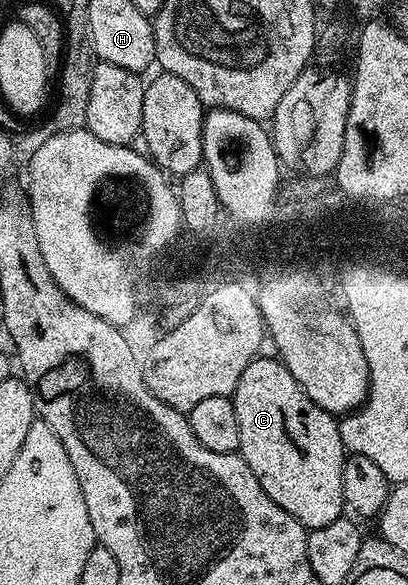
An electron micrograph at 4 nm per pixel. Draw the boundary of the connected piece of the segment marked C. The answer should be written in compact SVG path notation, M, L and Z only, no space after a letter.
M277 357L255 358L248 368L244 368L244 376L240 376L240 384L236 384L232 395L236 408L236 424L240 424L240 444L237 453L241 454L248 468L260 480L260 488L288 512L295 520L305 526L307 531L324 528L324 524L332 524L332 520L343 517L344 484L342 469L346 463L348 452L342 447L339 419L324 408L320 408L296 384L292 372Z

